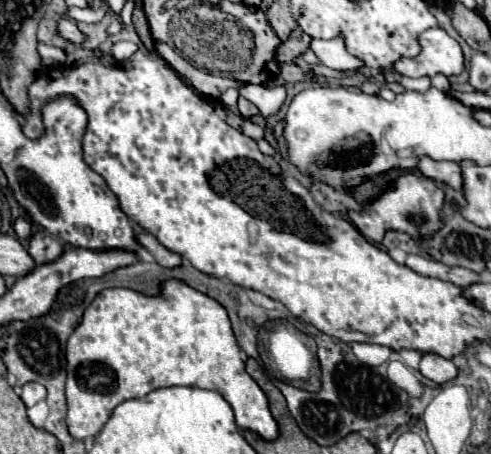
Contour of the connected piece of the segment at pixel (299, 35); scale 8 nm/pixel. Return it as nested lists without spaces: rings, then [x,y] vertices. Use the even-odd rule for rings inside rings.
[[[299,27],[293,29],[291,35],[289,35],[289,39],[283,41],[283,43],[275,49],[275,59],[281,61],[281,63],[291,61],[293,57],[297,57],[297,55],[301,55],[305,49],[309,49],[309,39],[311,39],[311,37],[309,37],[307,33],[303,33]]]

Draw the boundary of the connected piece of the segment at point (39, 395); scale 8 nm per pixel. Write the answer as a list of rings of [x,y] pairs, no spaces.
[[[25,383],[23,391],[21,391],[21,399],[27,407],[35,405],[37,401],[43,399],[43,387],[39,383]]]

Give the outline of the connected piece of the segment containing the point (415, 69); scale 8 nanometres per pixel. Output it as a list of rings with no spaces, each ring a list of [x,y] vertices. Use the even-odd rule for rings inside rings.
[[[433,27],[419,35],[421,51],[417,57],[401,57],[395,61],[395,71],[407,77],[433,77],[443,73],[447,77],[459,75],[463,65],[463,53],[455,39],[451,39],[443,29]]]

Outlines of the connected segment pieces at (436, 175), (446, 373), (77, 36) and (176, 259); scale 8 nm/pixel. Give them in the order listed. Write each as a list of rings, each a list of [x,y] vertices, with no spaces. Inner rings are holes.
[[[423,157],[419,163],[419,171],[425,177],[431,177],[439,183],[445,183],[457,191],[463,191],[463,177],[461,177],[461,167],[451,161],[433,161]]]
[[[425,353],[421,357],[421,365],[419,365],[419,371],[423,377],[435,381],[435,383],[447,383],[451,379],[457,377],[457,367],[451,359],[445,359],[441,355],[435,355],[435,353]]]
[[[57,19],[57,33],[59,33],[63,39],[73,41],[73,43],[85,41],[83,33],[77,29],[77,25],[75,25],[71,19]]]
[[[139,233],[139,235],[137,235],[137,241],[157,259],[159,265],[163,265],[163,267],[179,267],[179,265],[181,265],[181,257],[179,257],[177,253],[167,251],[153,235]]]

